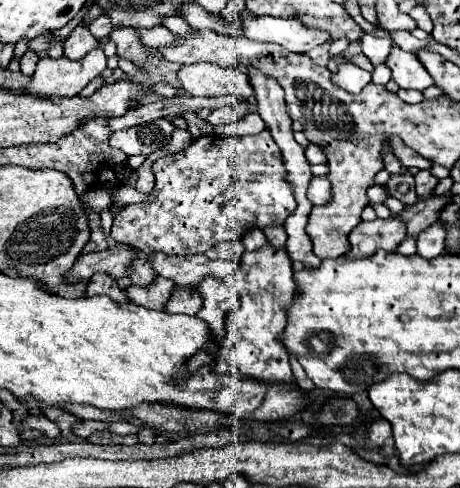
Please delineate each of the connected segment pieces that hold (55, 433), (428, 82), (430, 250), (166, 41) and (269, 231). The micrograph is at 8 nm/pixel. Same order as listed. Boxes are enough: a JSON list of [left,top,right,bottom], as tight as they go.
[[24,414,60,439],[386,45,434,92],[416,222,444,258],[136,25,176,48],[264,226,286,250]]

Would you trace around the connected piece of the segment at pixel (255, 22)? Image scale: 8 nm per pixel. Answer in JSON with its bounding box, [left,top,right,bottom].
[242,14,328,52]

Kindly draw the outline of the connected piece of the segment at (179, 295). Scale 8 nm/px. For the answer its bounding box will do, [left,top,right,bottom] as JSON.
[166,292,202,316]

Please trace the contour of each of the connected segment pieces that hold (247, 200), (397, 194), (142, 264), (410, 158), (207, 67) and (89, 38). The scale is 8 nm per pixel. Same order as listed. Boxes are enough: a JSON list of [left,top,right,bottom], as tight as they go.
[[110,130,296,256],[384,172,418,206],[130,258,156,286],[390,136,432,168],[178,64,254,98],[62,24,98,60]]

